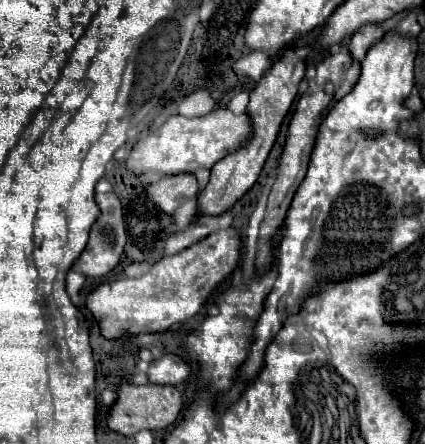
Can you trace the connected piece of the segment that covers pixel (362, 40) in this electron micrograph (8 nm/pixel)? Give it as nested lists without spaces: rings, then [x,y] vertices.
[[[363,26],[363,28],[359,28],[359,30],[353,34],[351,42],[349,42],[349,54],[351,54],[357,62],[363,62],[367,50],[369,50],[375,42],[379,42],[383,36],[385,36],[385,32],[383,32],[381,26]]]

